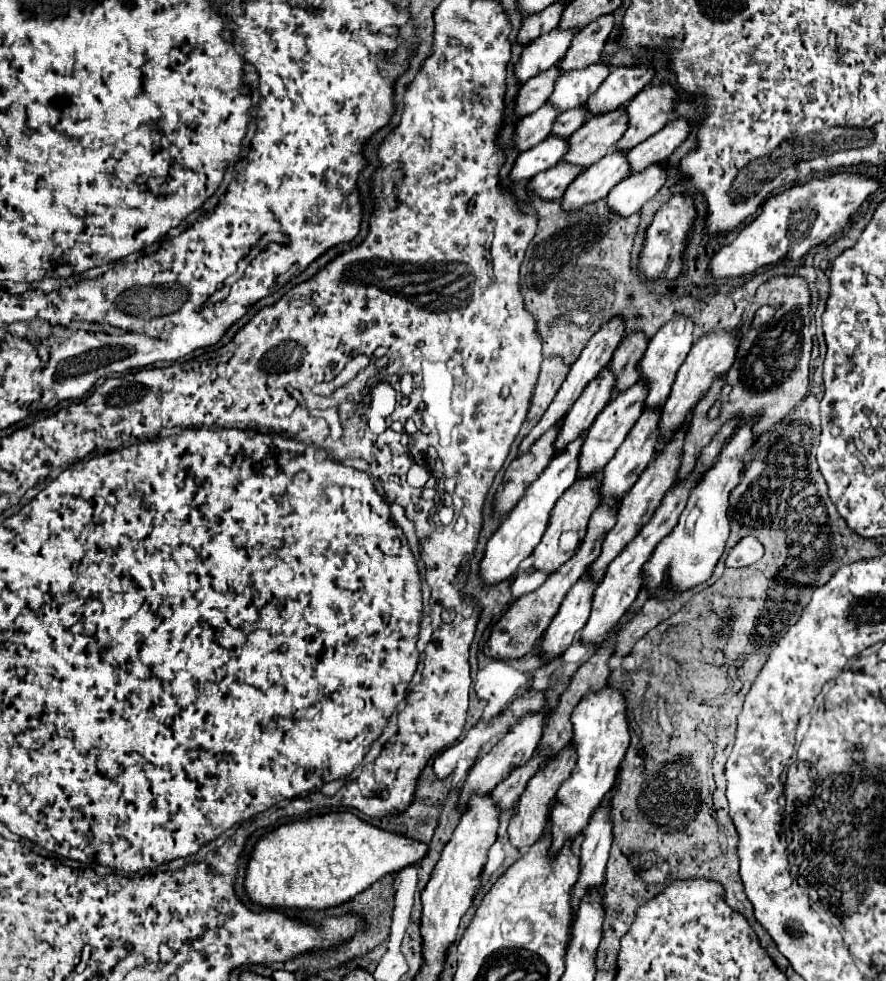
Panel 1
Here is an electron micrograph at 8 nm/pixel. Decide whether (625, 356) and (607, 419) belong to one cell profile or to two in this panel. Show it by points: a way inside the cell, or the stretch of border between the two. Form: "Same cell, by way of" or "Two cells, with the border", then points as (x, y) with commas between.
Two cells, with the border (615, 393), (619, 391), (626, 391), (629, 387), (635, 385), (637, 381), (640, 381), (641, 378)

